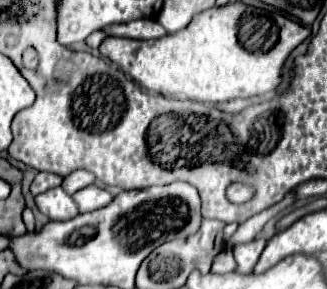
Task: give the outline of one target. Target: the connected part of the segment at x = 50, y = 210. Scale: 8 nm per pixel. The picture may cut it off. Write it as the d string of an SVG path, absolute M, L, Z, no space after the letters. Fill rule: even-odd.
M51 188L43 194L37 194L35 204L39 212L51 220L69 220L79 214L77 204L69 194L63 192L63 188Z

